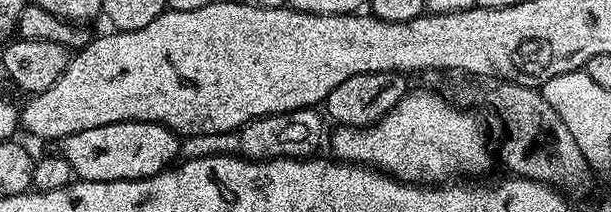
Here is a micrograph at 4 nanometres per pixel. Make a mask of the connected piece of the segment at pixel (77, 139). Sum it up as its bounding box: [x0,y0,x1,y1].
[61,121,181,181]

